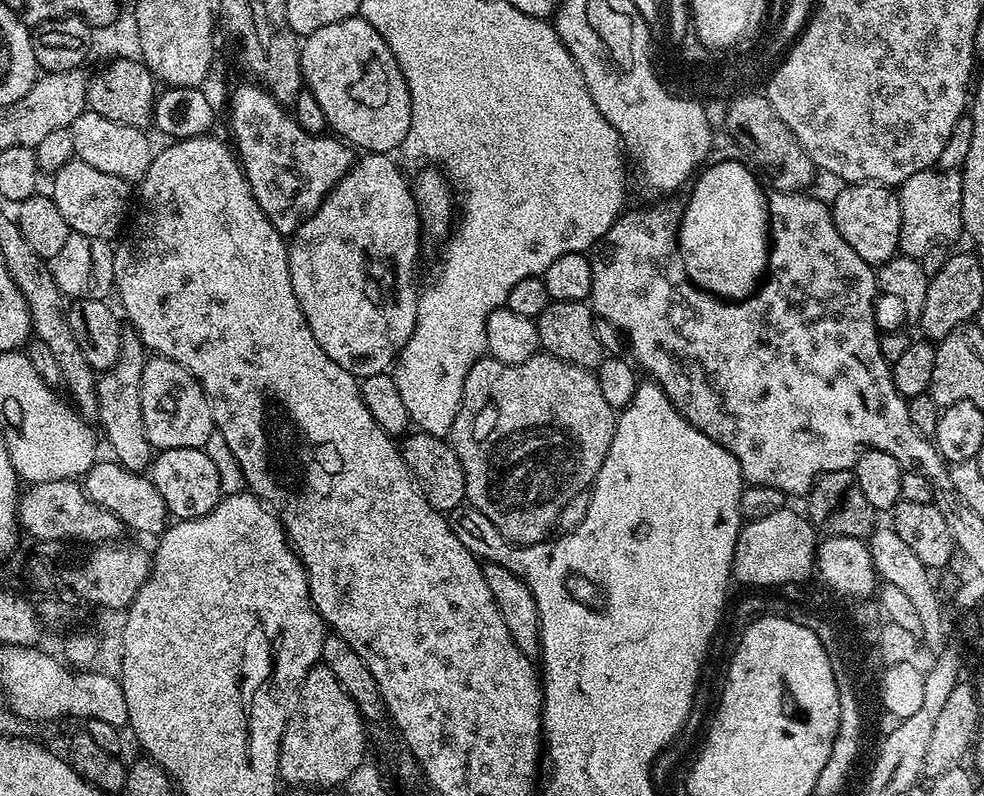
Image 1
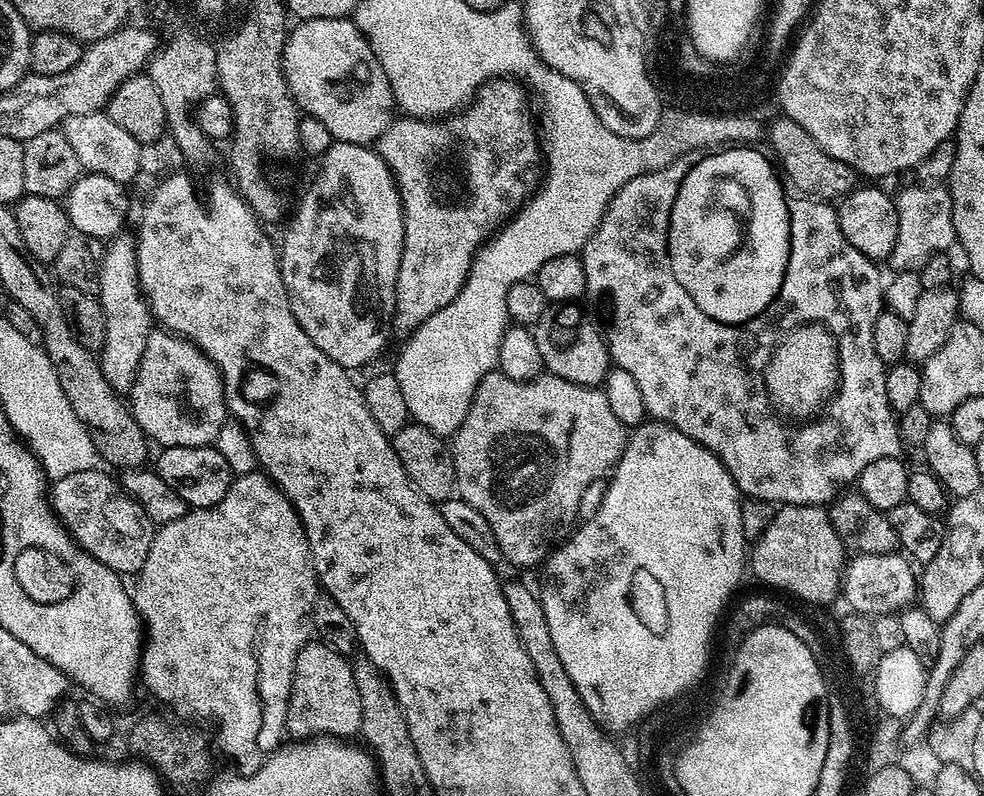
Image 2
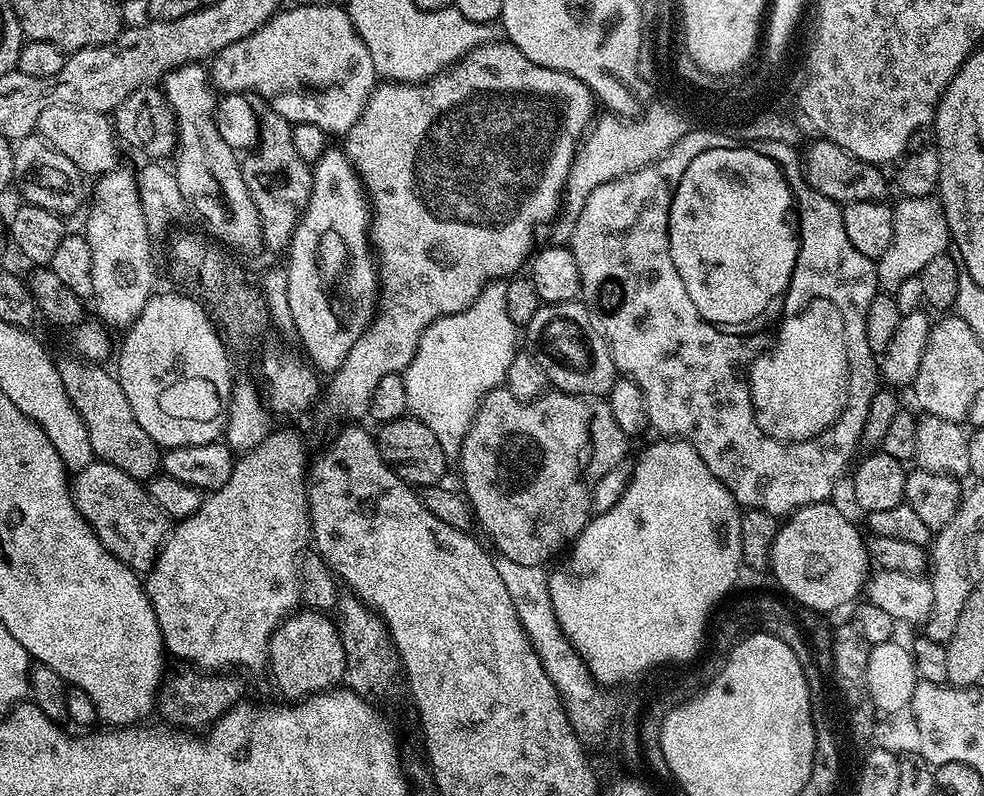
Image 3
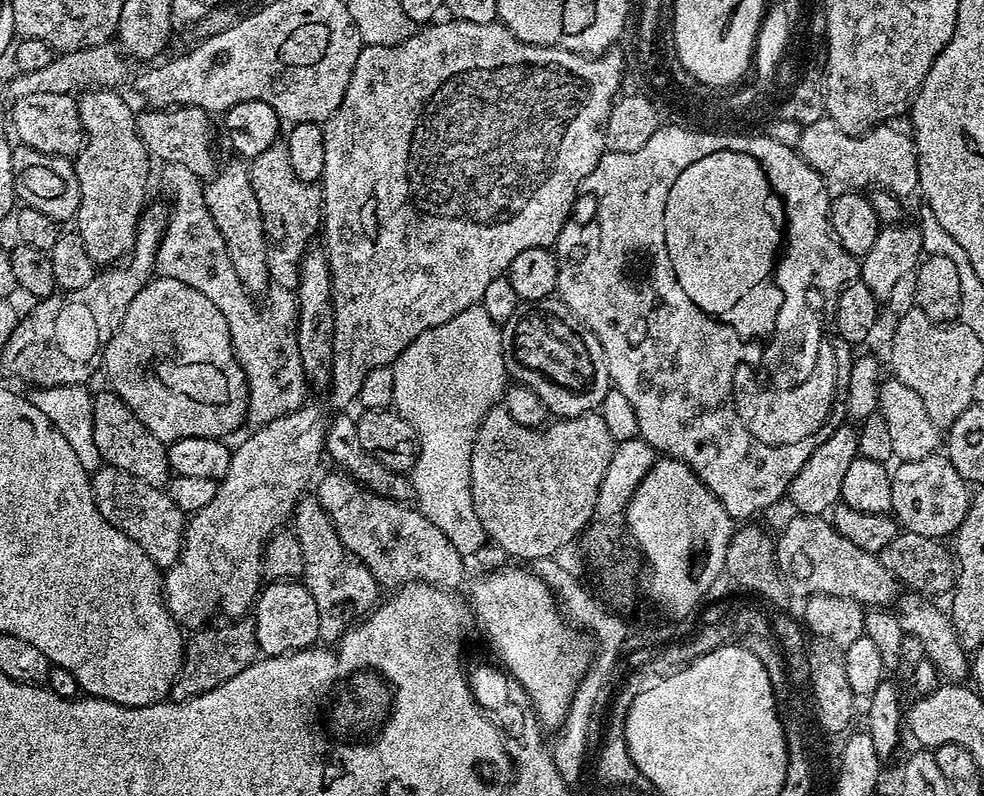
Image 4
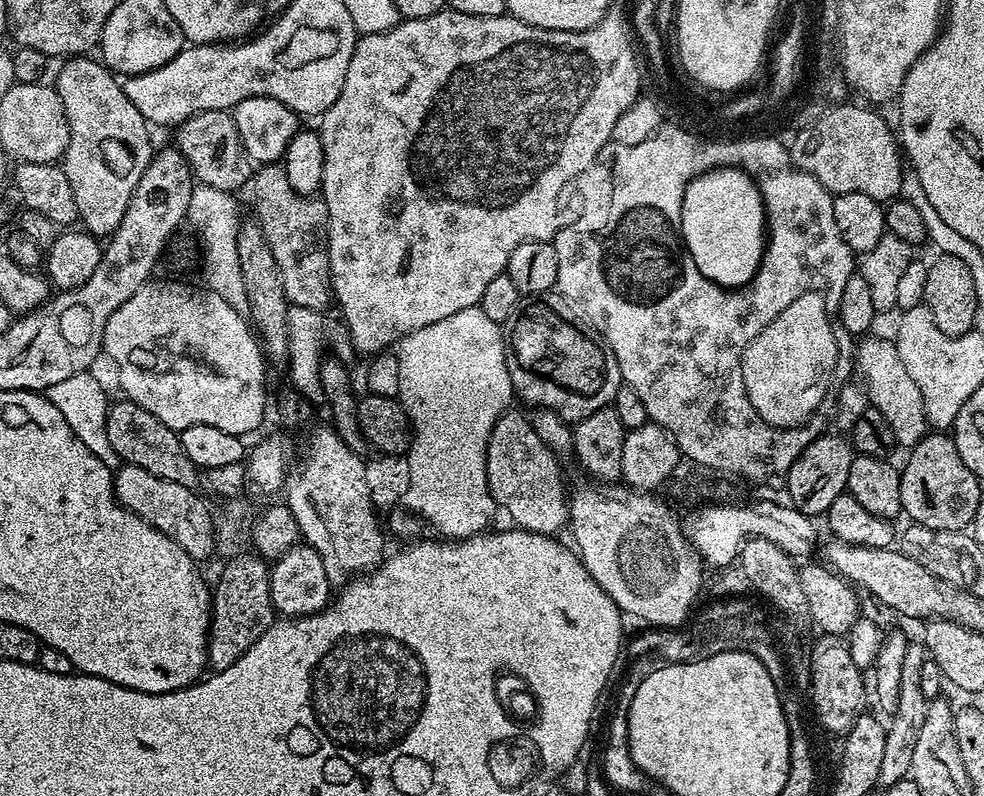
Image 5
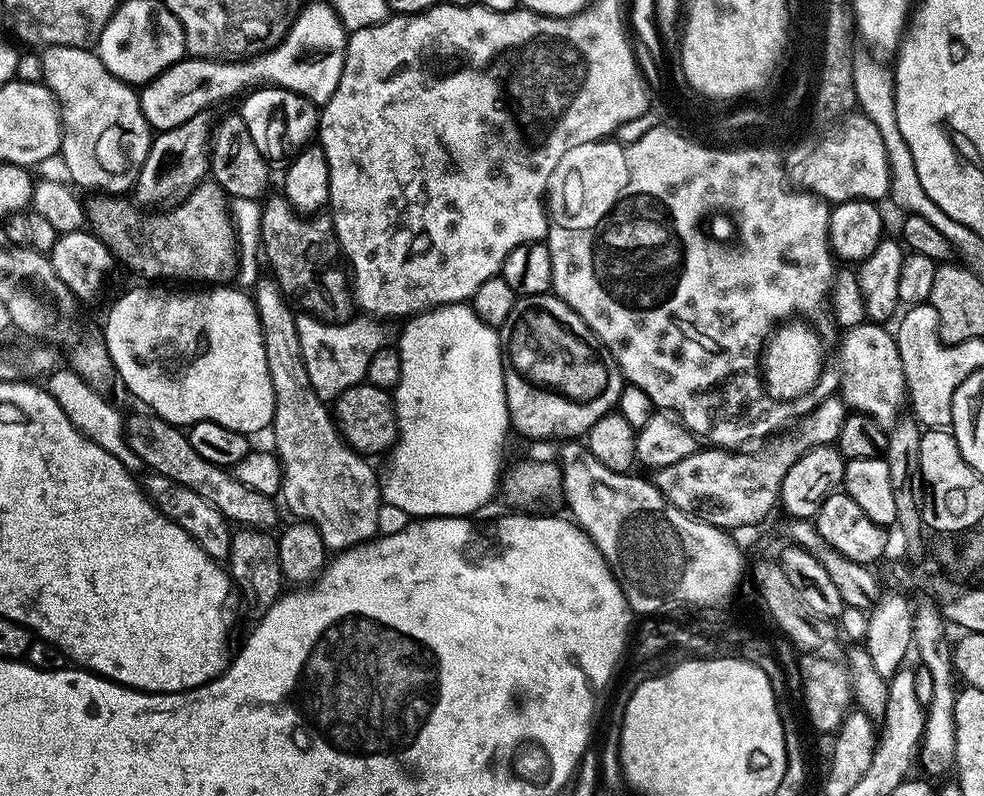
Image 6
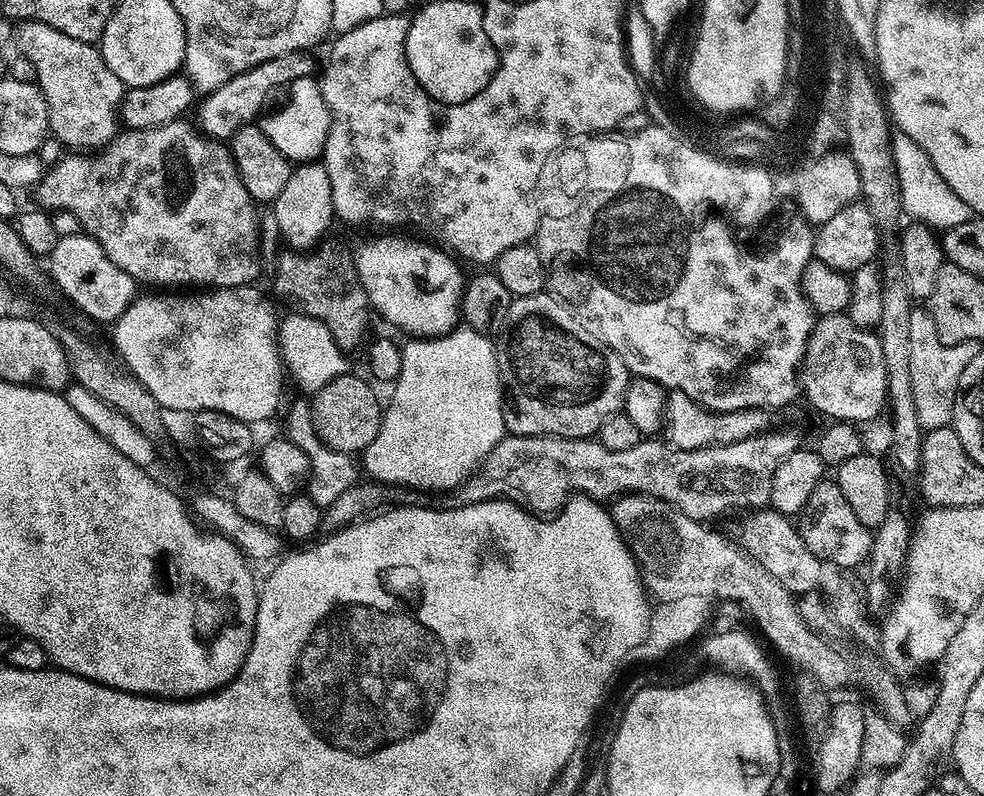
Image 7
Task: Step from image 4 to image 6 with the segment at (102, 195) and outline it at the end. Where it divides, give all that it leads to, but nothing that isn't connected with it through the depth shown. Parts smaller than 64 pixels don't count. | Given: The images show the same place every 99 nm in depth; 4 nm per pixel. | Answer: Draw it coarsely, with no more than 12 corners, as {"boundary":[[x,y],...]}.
{"boundary":[[95,51],[40,52],[67,179],[124,194],[154,129]]}

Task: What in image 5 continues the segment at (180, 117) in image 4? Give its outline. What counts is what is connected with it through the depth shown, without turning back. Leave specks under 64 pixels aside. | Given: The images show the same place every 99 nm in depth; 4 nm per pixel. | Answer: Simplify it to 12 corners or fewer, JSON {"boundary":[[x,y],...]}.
{"boundary":[[231,111],[175,129],[197,181],[239,193],[254,176]]}

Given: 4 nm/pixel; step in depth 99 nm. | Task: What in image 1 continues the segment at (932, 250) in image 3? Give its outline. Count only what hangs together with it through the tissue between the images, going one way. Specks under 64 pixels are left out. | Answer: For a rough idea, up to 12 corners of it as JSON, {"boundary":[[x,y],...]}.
{"boundary":[[959,171],[898,185],[899,255],[920,261],[964,232]]}

